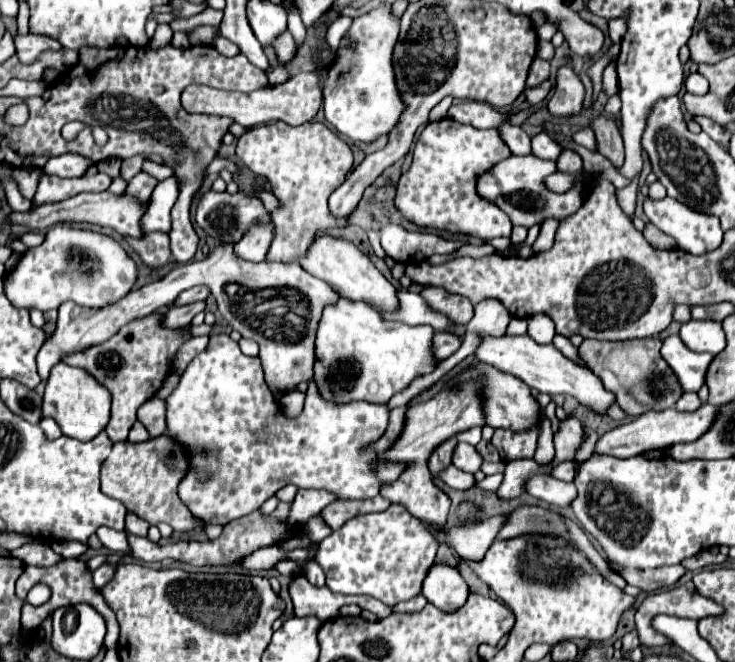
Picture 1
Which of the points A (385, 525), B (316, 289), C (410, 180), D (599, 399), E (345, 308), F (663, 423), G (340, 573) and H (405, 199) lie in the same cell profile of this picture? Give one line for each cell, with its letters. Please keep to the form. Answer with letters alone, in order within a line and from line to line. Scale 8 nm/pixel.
A G
B
C H
D
E
F

